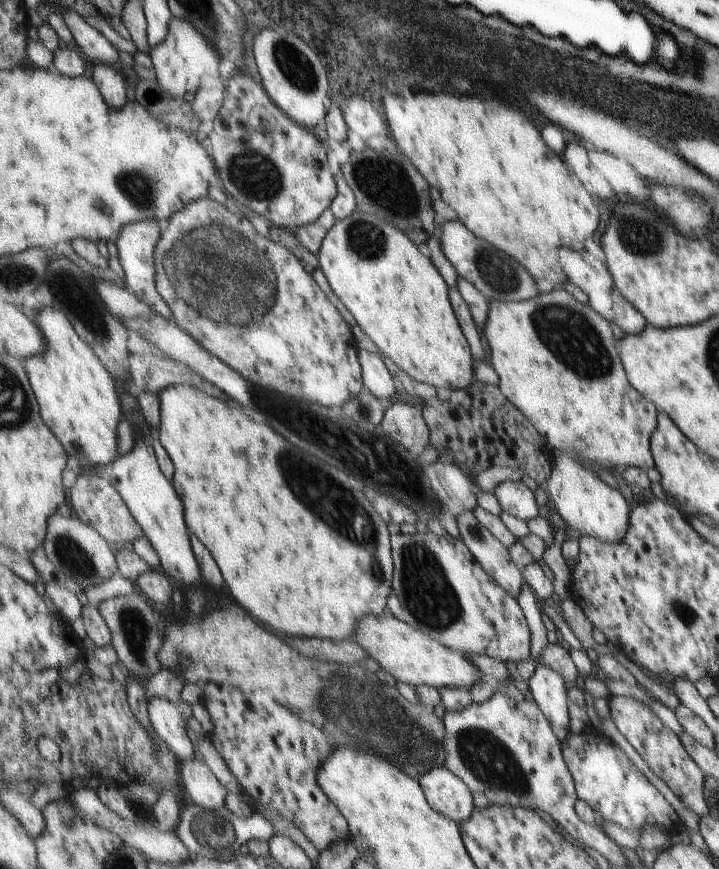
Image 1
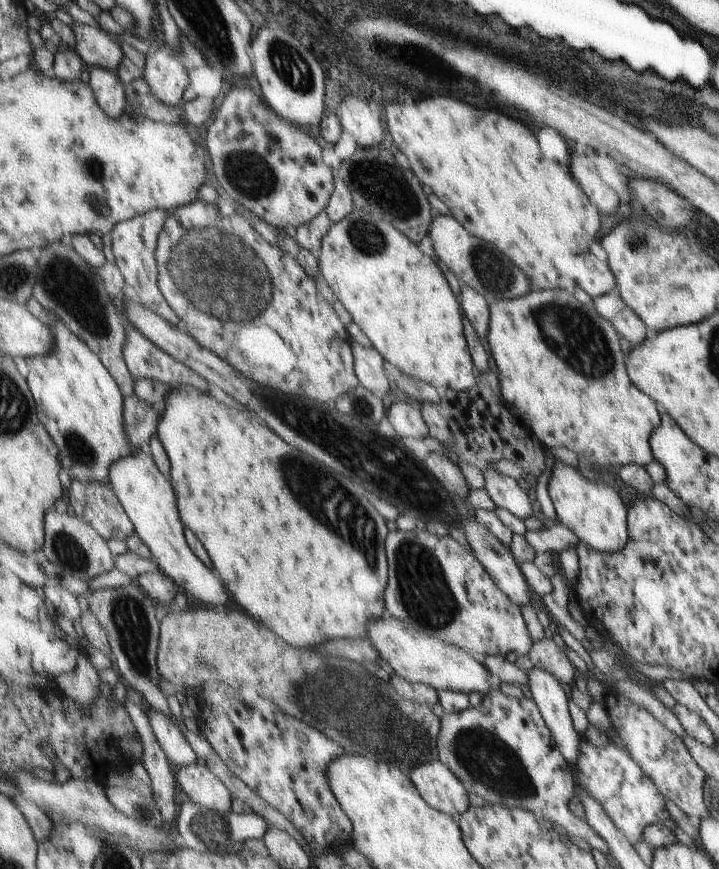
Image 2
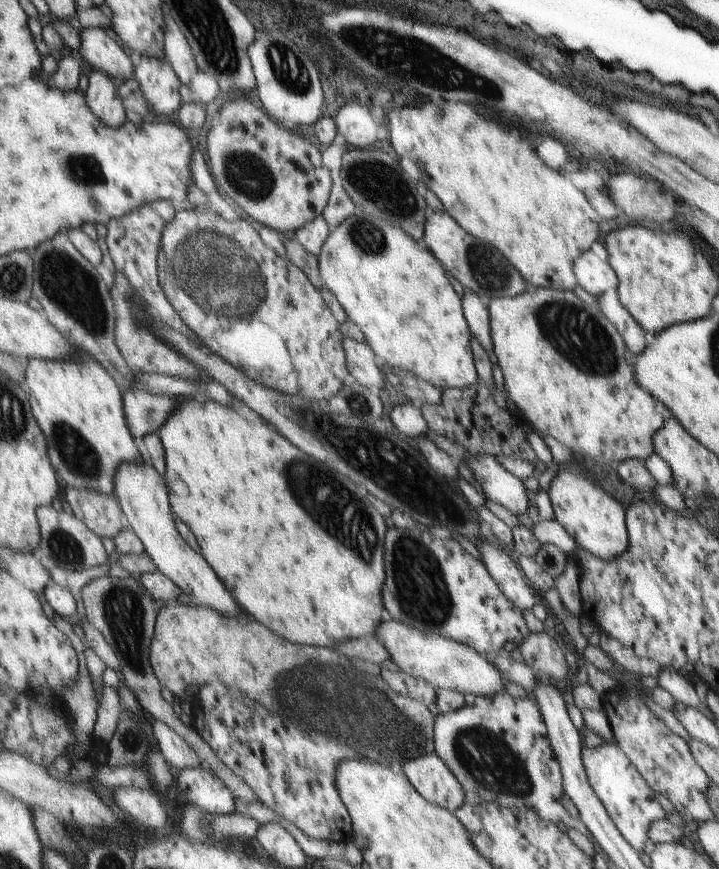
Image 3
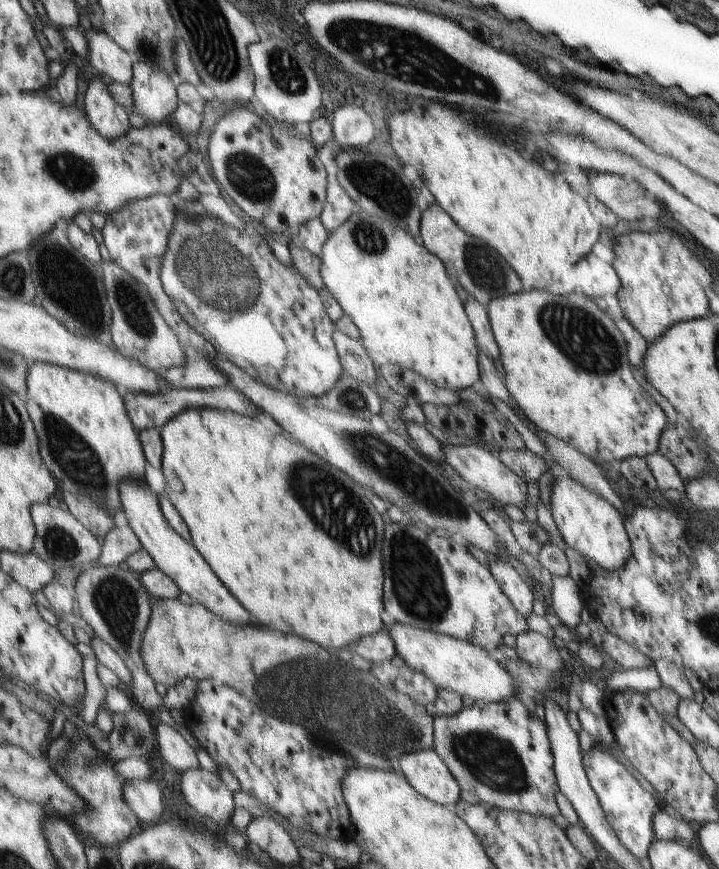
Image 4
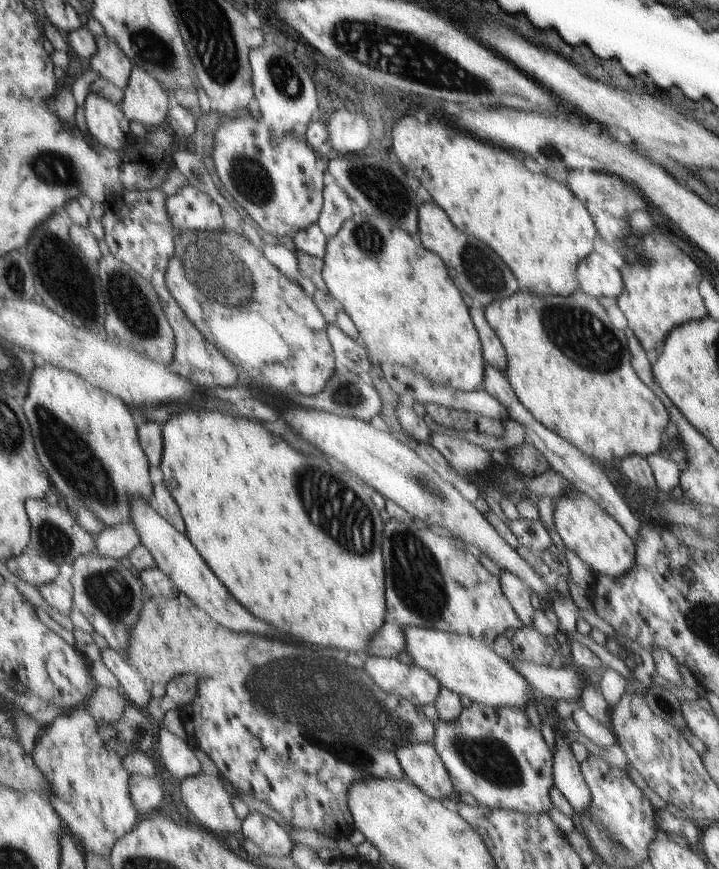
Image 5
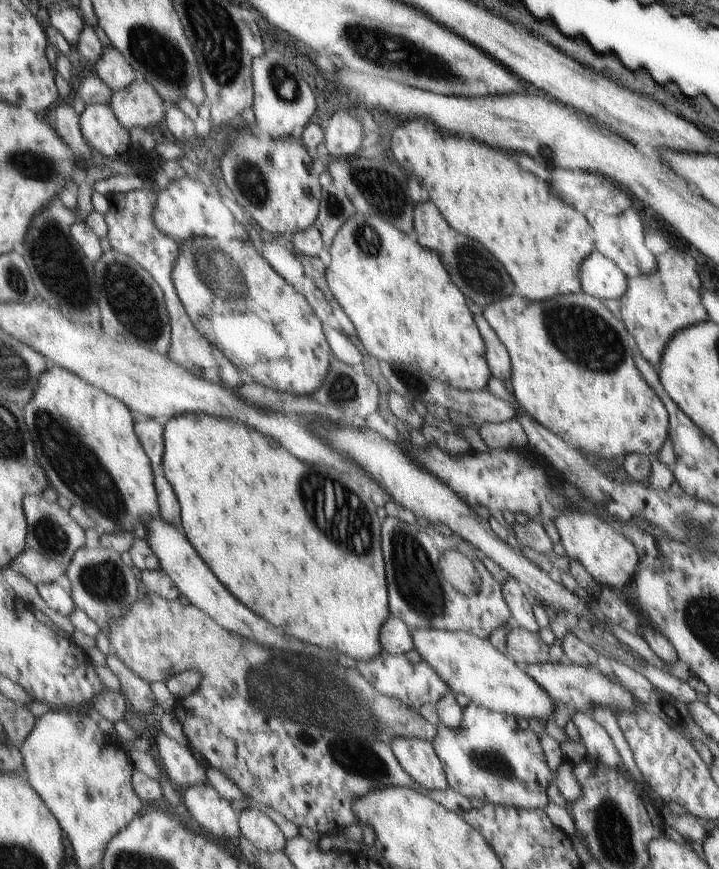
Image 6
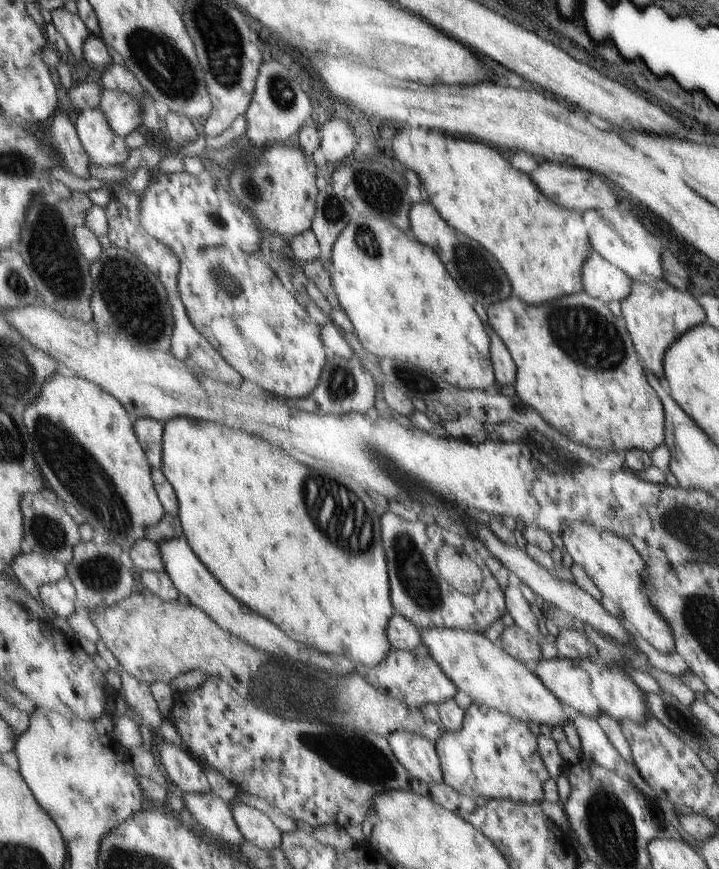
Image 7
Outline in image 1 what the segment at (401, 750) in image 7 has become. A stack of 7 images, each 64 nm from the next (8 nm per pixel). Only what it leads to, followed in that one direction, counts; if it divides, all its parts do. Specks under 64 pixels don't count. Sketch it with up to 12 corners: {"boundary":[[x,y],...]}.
{"boundary":[[444,766],[416,780],[437,810],[457,824],[473,814],[463,780]]}

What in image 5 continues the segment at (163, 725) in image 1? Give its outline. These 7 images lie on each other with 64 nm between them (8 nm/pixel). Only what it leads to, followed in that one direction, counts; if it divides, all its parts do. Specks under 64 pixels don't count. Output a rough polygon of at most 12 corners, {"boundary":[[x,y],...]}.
{"boundary":[[164,726],[157,733],[160,758],[173,778],[203,773],[185,739]]}

